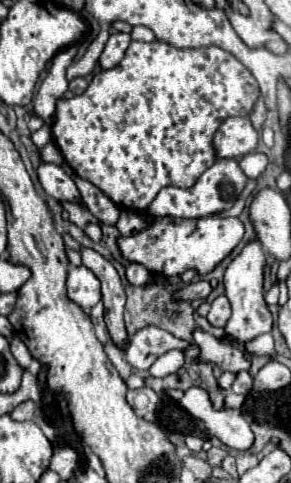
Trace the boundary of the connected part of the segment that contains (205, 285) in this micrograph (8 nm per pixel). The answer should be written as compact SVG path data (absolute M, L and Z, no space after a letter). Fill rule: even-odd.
M199 280L199 282L191 282L191 284L183 286L175 294L175 298L179 298L179 300L195 300L195 298L201 298L201 300L205 300L211 294L211 290L213 288L211 288L211 284L207 280Z

